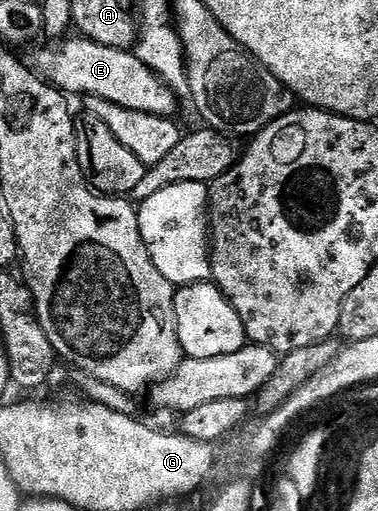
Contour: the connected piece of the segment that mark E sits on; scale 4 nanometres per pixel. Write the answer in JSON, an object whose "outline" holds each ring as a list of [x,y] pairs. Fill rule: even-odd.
{"outline":[[[74,36],[66,41],[58,44],[63,46],[58,46],[55,50],[40,51],[38,66],[36,65],[37,73],[63,94],[82,94],[86,98],[108,100],[112,104],[120,104],[120,108],[161,118],[174,118],[177,115],[179,99],[174,91],[144,65],[137,53],[108,48],[81,36]]]}

